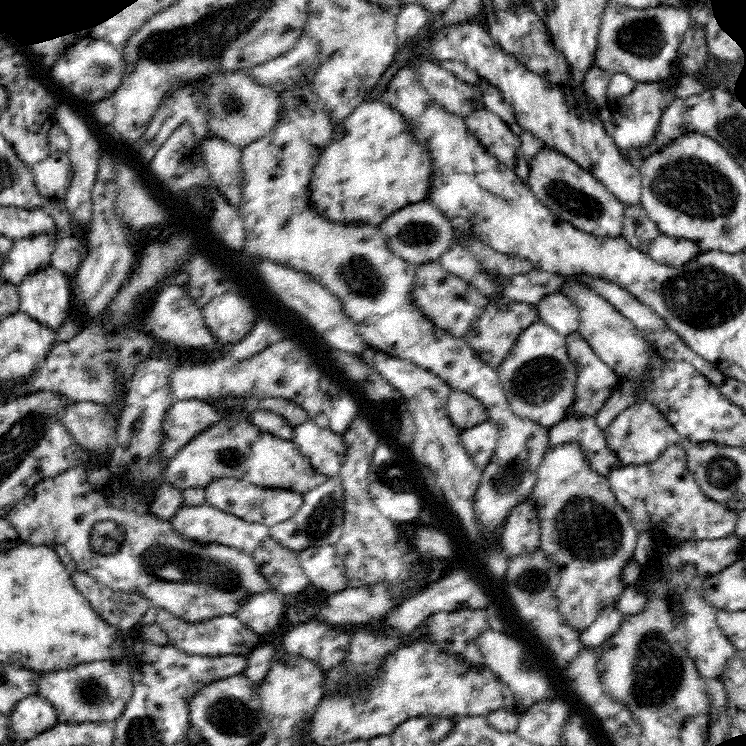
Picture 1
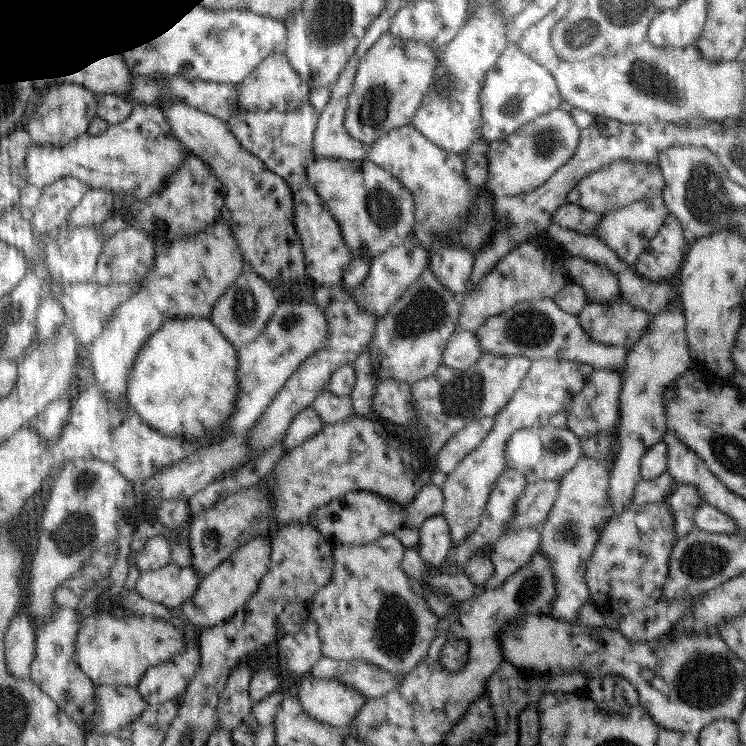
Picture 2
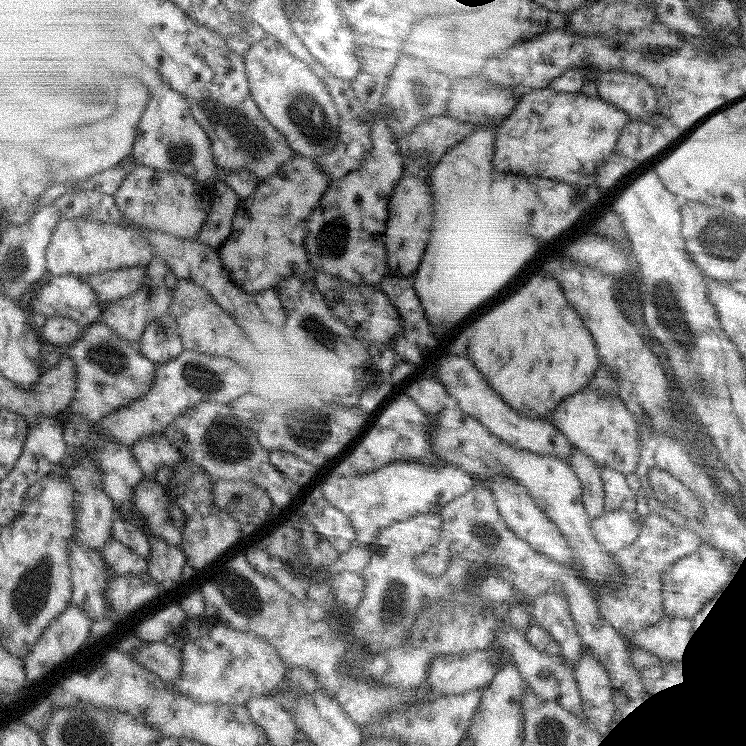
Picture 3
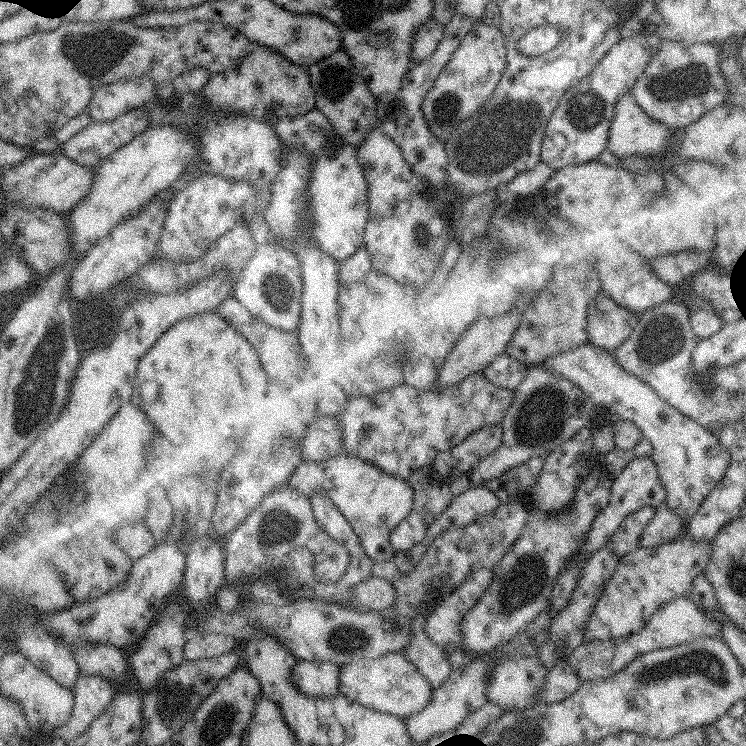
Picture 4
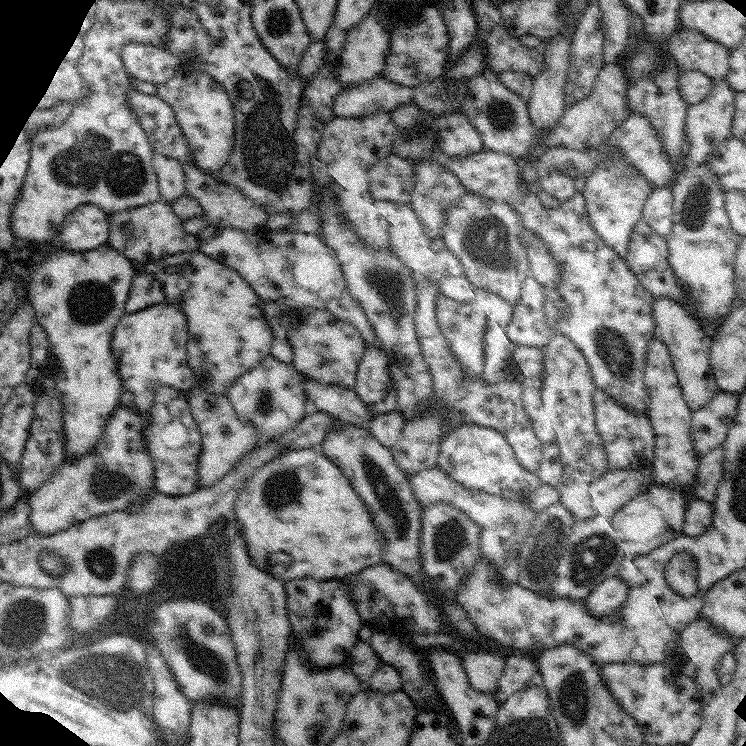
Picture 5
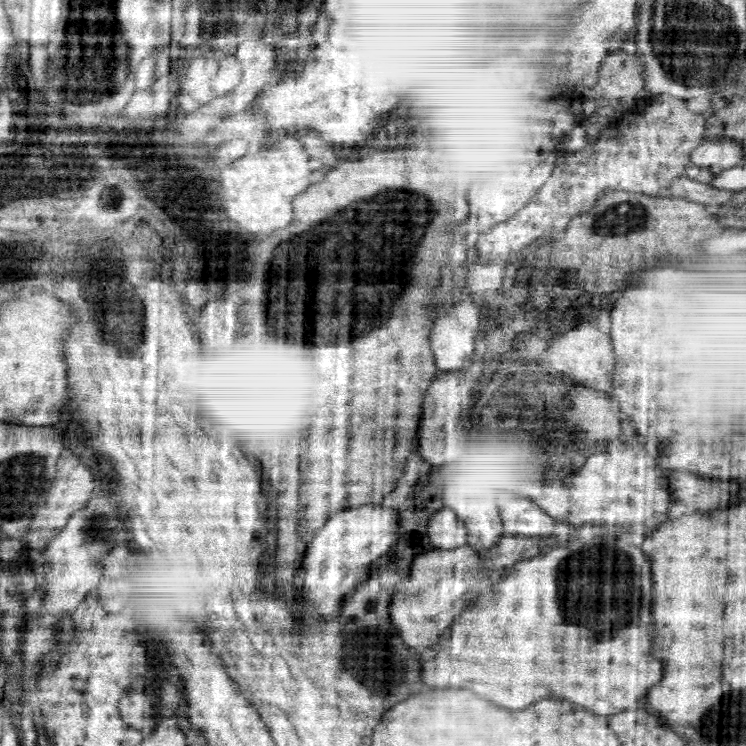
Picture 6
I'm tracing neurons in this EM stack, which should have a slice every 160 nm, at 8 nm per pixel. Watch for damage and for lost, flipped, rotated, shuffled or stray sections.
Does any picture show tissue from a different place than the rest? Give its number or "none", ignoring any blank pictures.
6

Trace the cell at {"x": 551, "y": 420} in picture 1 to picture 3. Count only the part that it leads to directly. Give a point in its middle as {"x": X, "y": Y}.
{"x": 344, "y": 237}

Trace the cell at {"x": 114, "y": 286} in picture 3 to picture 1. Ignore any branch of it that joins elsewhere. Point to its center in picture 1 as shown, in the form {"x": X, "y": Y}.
{"x": 518, "y": 535}

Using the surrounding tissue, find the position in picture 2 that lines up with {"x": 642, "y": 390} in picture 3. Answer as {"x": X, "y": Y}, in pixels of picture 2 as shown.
{"x": 105, "y": 467}

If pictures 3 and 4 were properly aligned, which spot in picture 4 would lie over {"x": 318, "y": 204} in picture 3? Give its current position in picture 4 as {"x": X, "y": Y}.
{"x": 428, "y": 197}

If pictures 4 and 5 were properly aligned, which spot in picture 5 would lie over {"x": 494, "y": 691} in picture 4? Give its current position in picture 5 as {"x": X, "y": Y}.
{"x": 692, "y": 457}

